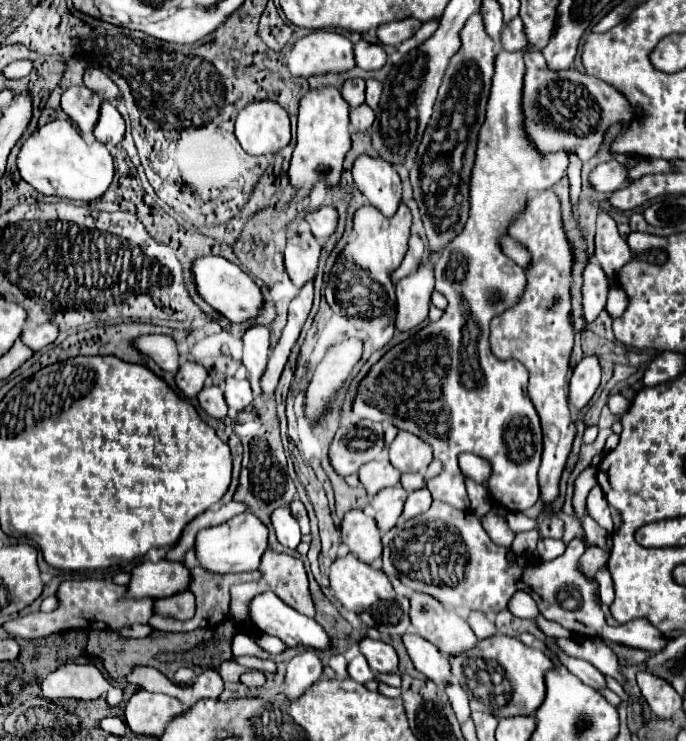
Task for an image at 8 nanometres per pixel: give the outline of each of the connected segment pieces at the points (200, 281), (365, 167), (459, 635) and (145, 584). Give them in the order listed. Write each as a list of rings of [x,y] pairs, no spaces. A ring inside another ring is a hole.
[[[197,257],[193,261],[191,271],[195,277],[195,287],[199,297],[229,321],[237,321],[237,323],[247,321],[259,313],[263,295],[259,287],[253,283],[253,279],[235,263],[229,263],[223,257]]]
[[[359,155],[351,173],[357,189],[385,217],[391,217],[397,211],[401,201],[401,179],[389,161],[383,161],[381,157]]]
[[[423,593],[411,595],[411,623],[423,639],[435,643],[443,657],[455,657],[455,653],[465,653],[477,645],[477,637],[465,619]]]
[[[145,561],[133,569],[129,597],[161,599],[185,591],[187,583],[191,583],[191,571],[183,561]]]

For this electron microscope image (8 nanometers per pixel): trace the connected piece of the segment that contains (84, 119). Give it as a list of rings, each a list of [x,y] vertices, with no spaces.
[[[85,85],[69,87],[61,97],[61,109],[77,123],[83,133],[93,131],[99,117],[99,105],[101,97],[97,93],[91,93],[91,89],[87,89]]]

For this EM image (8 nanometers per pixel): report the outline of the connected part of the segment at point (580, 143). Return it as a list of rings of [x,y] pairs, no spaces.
[[[531,53],[525,59],[523,85],[523,129],[531,145],[541,153],[571,151],[581,161],[589,161],[607,131],[615,121],[629,121],[633,117],[631,105],[625,97],[601,79],[589,77],[575,69],[551,71],[541,53]]]

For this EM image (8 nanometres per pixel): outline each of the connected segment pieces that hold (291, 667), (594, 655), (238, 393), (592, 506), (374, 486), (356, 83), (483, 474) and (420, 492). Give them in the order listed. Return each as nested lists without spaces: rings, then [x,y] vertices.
[[[307,649],[305,653],[295,655],[287,663],[283,693],[289,699],[297,699],[307,687],[311,687],[315,681],[321,679],[321,673],[323,673],[323,661],[317,657],[315,651]]]
[[[557,639],[557,645],[573,657],[585,659],[589,663],[593,663],[603,675],[611,675],[615,677],[619,683],[623,683],[623,675],[619,671],[617,665],[617,657],[613,655],[613,651],[601,641],[601,639],[587,639],[585,645],[577,645],[573,639]]]
[[[229,377],[225,381],[225,401],[233,413],[239,413],[243,407],[251,405],[253,393],[251,393],[249,381],[245,381],[245,379],[239,381],[235,377]]]
[[[593,487],[589,497],[587,497],[587,511],[589,515],[607,531],[613,531],[613,521],[611,521],[611,513],[609,513],[609,505],[607,499],[601,491],[601,487]]]
[[[381,455],[379,459],[369,461],[359,469],[359,479],[365,485],[369,497],[375,497],[375,493],[379,493],[385,487],[399,485],[399,477],[401,473],[389,463],[387,455]]]
[[[347,79],[343,83],[343,99],[351,105],[351,107],[357,107],[361,103],[365,103],[365,81],[363,79]]]
[[[459,455],[459,467],[465,477],[471,477],[477,483],[485,483],[485,479],[489,477],[489,463],[477,455]]]
[[[417,489],[413,493],[409,493],[405,509],[403,509],[403,519],[411,519],[417,517],[419,513],[425,513],[431,507],[431,493],[429,489]]]

